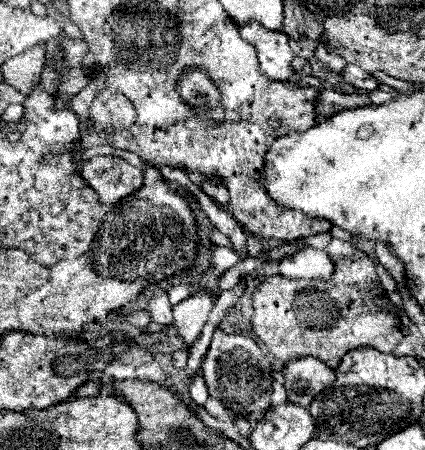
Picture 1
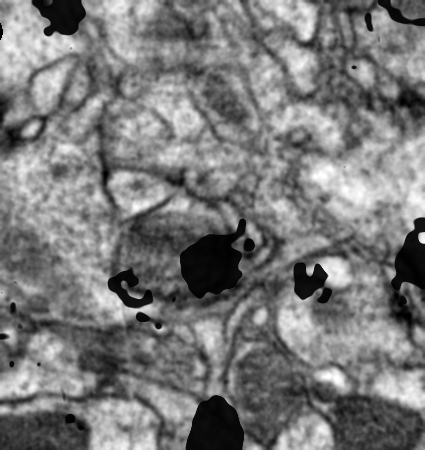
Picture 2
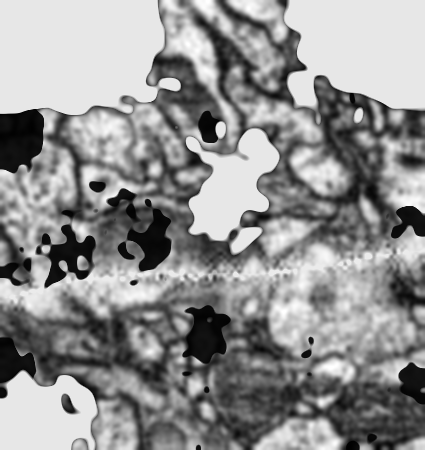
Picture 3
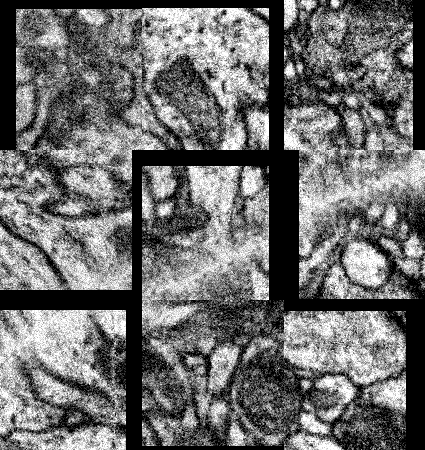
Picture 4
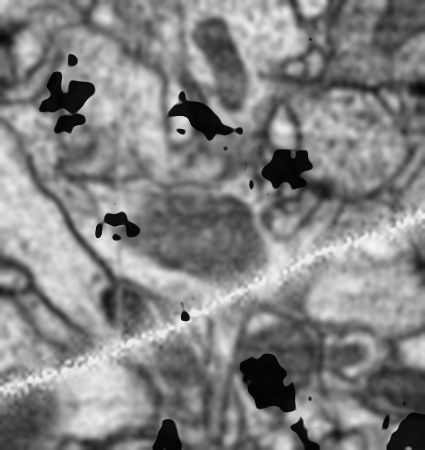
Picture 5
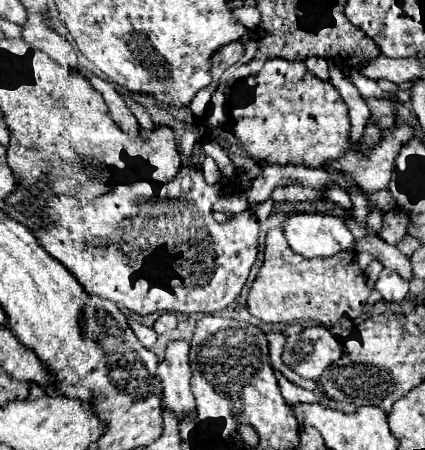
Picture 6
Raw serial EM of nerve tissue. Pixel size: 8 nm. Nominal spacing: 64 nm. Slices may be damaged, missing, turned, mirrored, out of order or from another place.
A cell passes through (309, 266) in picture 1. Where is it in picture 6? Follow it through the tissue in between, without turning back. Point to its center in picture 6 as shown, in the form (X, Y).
(312, 235)

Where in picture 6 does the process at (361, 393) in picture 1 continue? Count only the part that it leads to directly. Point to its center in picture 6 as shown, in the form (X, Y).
(390, 355)

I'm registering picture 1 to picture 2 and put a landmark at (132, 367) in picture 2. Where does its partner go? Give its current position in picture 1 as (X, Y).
(109, 364)

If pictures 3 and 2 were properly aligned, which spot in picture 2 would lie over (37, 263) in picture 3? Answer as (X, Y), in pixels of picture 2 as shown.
(75, 261)

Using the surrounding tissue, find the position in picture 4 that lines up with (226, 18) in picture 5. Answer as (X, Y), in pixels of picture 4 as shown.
(191, 54)

